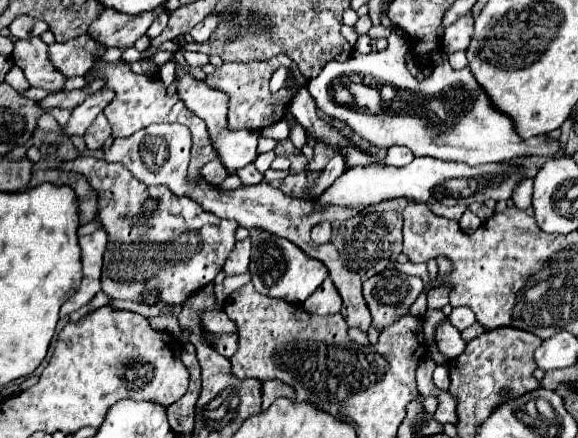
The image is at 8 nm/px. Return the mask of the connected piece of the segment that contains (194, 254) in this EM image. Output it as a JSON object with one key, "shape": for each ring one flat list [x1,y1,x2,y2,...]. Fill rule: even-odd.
{"shape":[[80,156,60,168,84,174,98,192,98,218,102,220,110,242,102,270,102,290,108,298,138,300,146,286,158,286,164,302,180,306,192,292,216,278,236,244,236,230,240,226,234,224,234,220,218,218,212,212,202,210,202,206,188,196,174,196,166,186,146,186,122,164],[146,198,156,198,160,208,148,222,140,224,138,208],[150,230,152,248,148,240]]}

